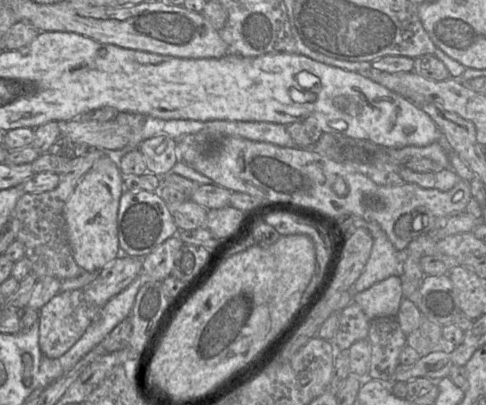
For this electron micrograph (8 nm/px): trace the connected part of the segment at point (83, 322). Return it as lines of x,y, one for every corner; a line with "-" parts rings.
81,289
59,292
39,309
39,347
41,352
48,358
57,358
65,354
94,322
99,309
86,301

